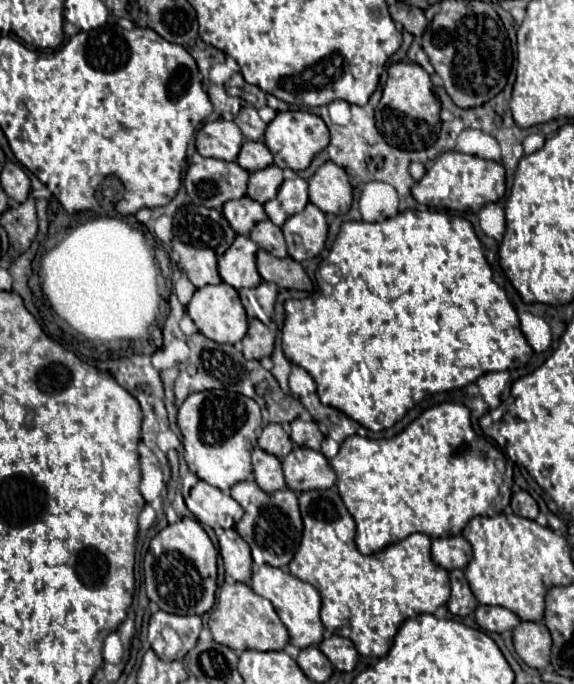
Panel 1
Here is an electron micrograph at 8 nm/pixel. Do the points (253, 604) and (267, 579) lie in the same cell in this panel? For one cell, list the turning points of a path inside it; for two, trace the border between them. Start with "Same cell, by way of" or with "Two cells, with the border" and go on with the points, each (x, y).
Two cells, with the border (248, 584), (258, 596), (263, 596), (272, 602), (276, 614), (278, 614), (280, 620), (282, 620), (287, 628), (289, 646)

